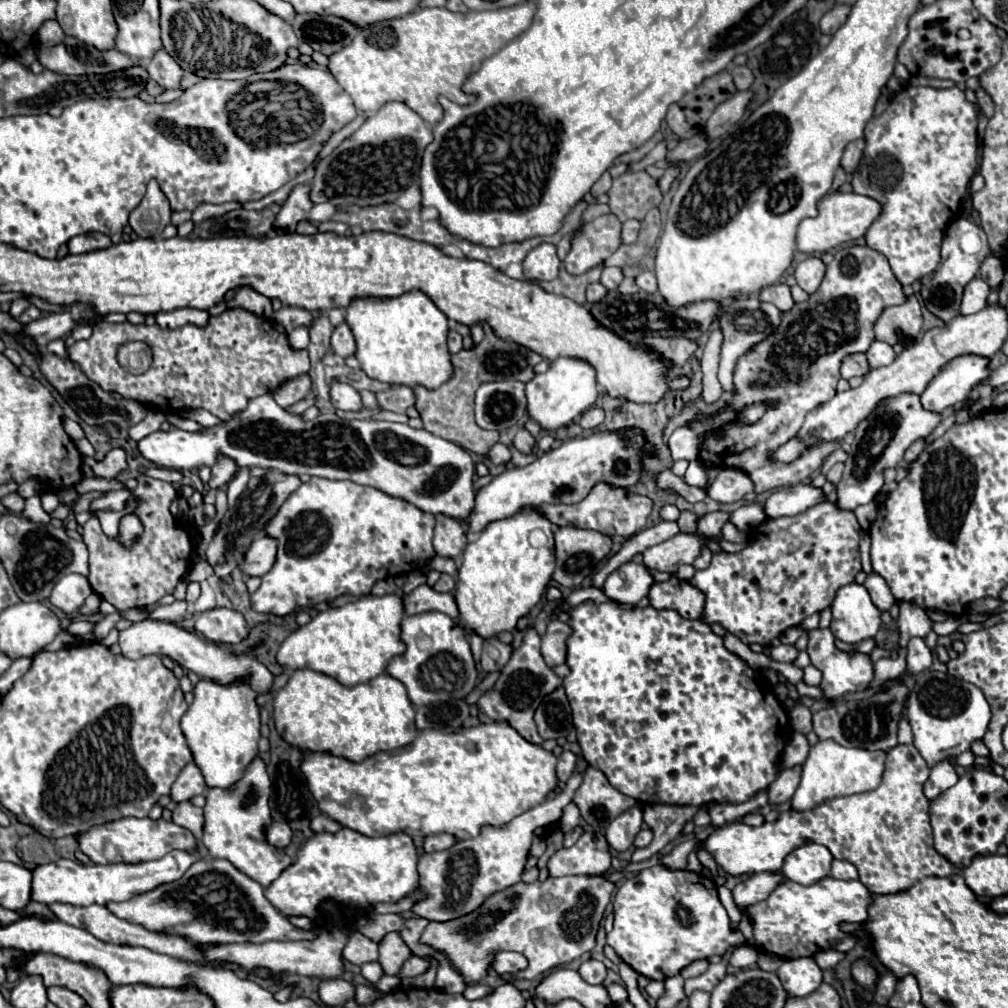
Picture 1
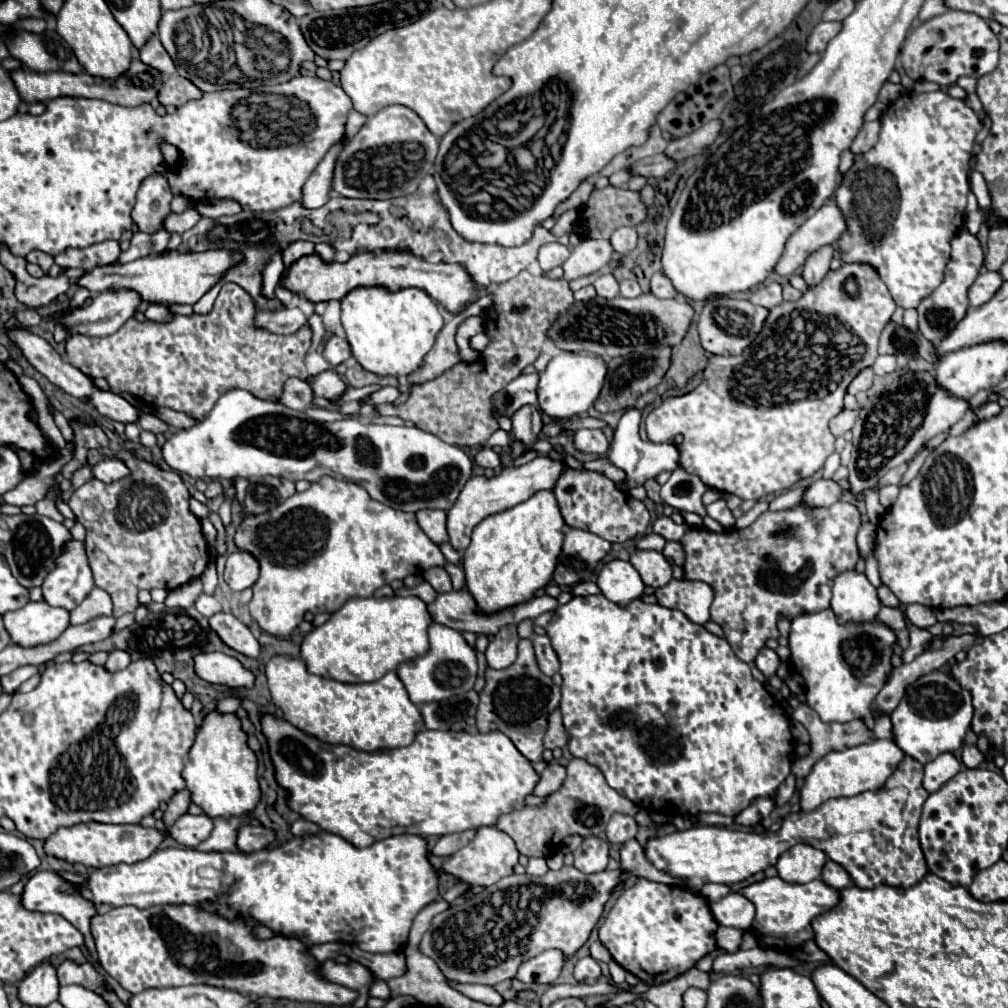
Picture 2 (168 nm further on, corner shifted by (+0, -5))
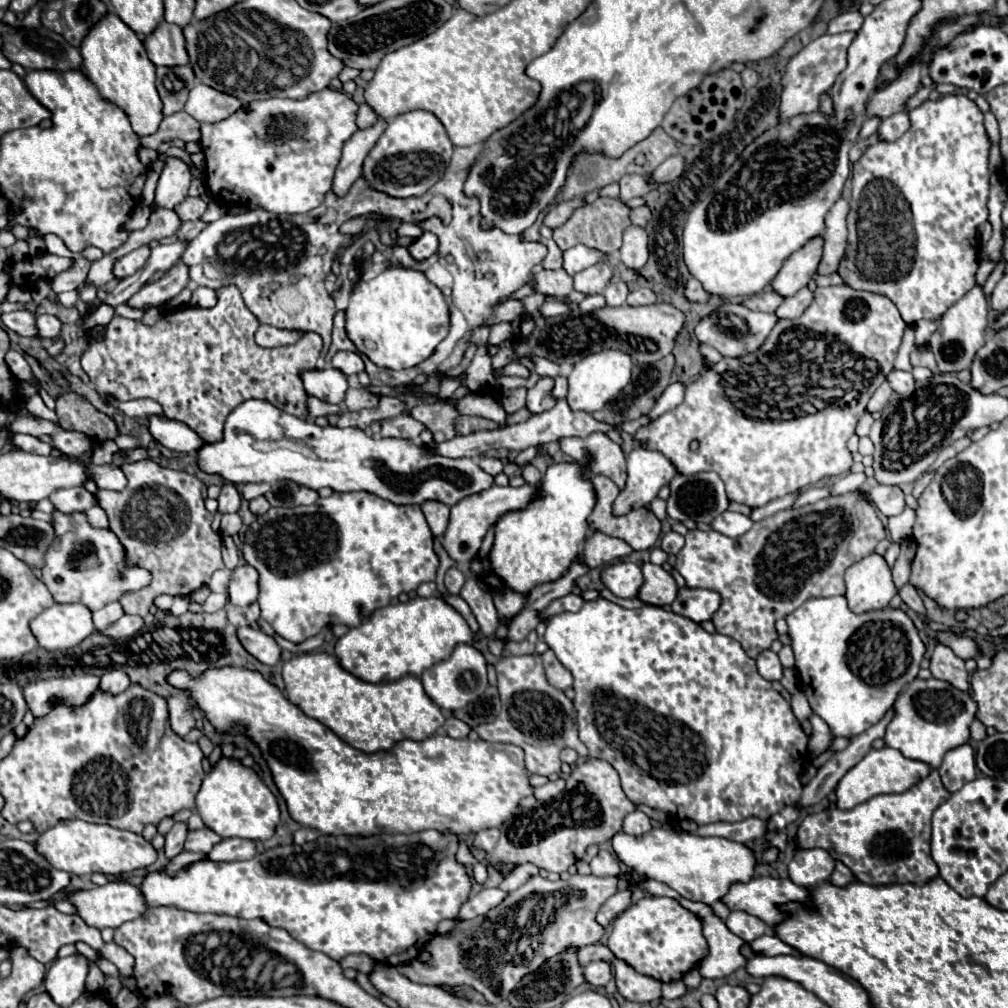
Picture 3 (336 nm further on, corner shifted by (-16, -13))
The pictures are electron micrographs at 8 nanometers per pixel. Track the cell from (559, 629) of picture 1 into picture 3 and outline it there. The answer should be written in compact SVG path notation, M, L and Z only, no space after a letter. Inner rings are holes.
M546 649L542 653L542 661L544 661L544 669L546 669L546 677L548 677L550 685L554 685L562 691L572 685L572 673L556 659L552 649Z

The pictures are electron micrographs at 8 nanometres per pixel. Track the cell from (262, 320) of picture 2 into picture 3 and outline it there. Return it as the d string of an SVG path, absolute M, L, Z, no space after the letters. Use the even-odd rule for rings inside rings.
M260 325L256 331L256 343L260 347L280 347L280 345L292 345L302 337L302 331L292 329L278 329L272 325Z

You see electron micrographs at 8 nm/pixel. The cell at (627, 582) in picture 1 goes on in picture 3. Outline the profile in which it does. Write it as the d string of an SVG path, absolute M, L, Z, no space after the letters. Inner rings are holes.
M620 561L602 571L602 581L616 597L628 599L638 595L640 587L644 585L644 575L636 563Z

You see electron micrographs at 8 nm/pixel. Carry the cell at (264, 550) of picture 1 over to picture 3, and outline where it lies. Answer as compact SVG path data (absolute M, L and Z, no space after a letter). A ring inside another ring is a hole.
M242 565L232 571L230 583L228 583L228 595L230 603L238 607L248 607L258 599L260 593L260 575L254 567Z

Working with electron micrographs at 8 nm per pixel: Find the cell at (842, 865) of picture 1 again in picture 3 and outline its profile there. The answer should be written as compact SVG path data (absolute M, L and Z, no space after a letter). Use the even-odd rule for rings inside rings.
M838 861L834 873L830 875L830 883L834 883L836 887L846 887L846 885L850 885L850 883L854 883L854 881L856 881L854 873L852 873L844 863Z

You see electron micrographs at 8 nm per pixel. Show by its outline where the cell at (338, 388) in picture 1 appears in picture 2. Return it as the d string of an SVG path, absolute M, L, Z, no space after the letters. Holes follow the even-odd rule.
M330 369L322 371L322 373L314 375L314 377L308 377L308 383L310 383L316 397L326 397L326 399L336 399L346 389L340 375L336 371L330 371Z

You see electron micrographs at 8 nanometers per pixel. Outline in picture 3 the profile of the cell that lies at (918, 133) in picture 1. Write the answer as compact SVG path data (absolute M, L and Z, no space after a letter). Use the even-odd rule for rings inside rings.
M956 93L956 95L944 95L944 99L938 101L924 101L920 107L912 109L910 113L910 129L892 143L876 143L872 147L866 149L866 153L860 157L860 161L856 161L852 167L852 199L850 199L850 213L848 213L848 247L846 247L846 255L840 263L840 277L844 279L846 285L860 289L860 291L872 291L872 293L880 293L880 295L888 295L902 319L912 325L920 319L930 319L930 321L938 321L940 315L944 315L944 311L956 303L956 299L960 299L962 295L966 295L976 279L976 269L978 269L978 251L980 251L980 243L976 237L976 229L980 223L984 223L988 219L988 179L990 179L990 169L988 169L988 153L990 153L990 139L988 133L984 129L984 121L982 121L982 111L978 109L978 105L974 101L970 101L966 95Z

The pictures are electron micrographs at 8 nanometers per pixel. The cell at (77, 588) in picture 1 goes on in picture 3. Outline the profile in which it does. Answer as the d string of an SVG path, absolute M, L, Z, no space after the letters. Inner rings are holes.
M54 511L54 527L56 543L52 543L52 551L46 555L42 581L56 603L82 603L90 611L98 611L106 603L118 601L124 591L138 591L140 587L148 585L148 571L140 567L126 567L124 547L120 547L116 535L112 535L108 529L92 529L84 513L64 515ZM120 575L126 577L126 583L120 579Z

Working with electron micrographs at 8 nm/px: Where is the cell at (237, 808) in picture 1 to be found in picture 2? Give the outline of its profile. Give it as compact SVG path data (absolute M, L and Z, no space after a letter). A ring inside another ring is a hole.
M232 817L232 819L214 819L214 831L206 841L202 841L198 851L238 851L236 849L236 833L242 821L248 817Z

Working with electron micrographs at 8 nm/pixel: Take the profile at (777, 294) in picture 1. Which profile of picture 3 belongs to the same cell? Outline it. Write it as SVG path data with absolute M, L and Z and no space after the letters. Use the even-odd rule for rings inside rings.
M762 291L762 293L758 293L758 295L752 295L752 297L748 297L748 299L744 299L744 303L742 305L746 305L748 309L752 309L752 311L764 311L764 313L774 313L780 305L782 305L782 301L784 301L784 297L782 295L778 295L776 291Z

